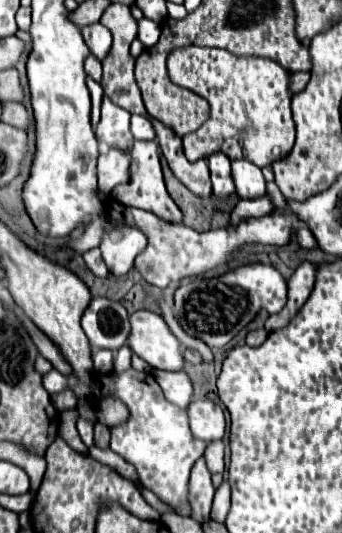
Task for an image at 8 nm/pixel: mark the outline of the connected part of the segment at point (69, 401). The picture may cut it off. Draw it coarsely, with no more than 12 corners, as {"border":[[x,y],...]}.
{"border":[[69,389],[50,397],[59,412],[77,407]]}

